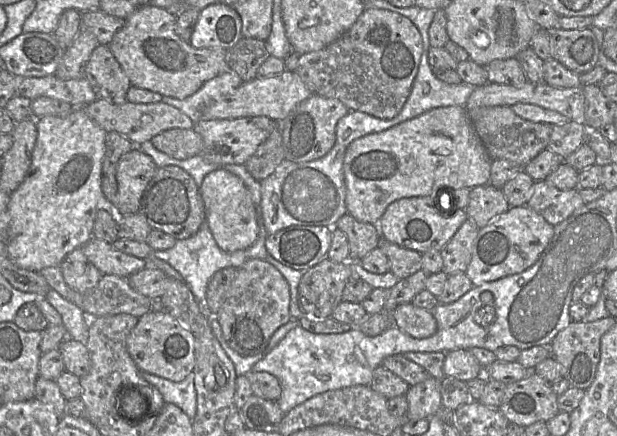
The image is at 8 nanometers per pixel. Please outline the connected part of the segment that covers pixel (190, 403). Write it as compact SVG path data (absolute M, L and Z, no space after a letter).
M142 371L141 376L157 388L165 403L175 404L193 420L197 412L193 371L179 382L174 382Z

